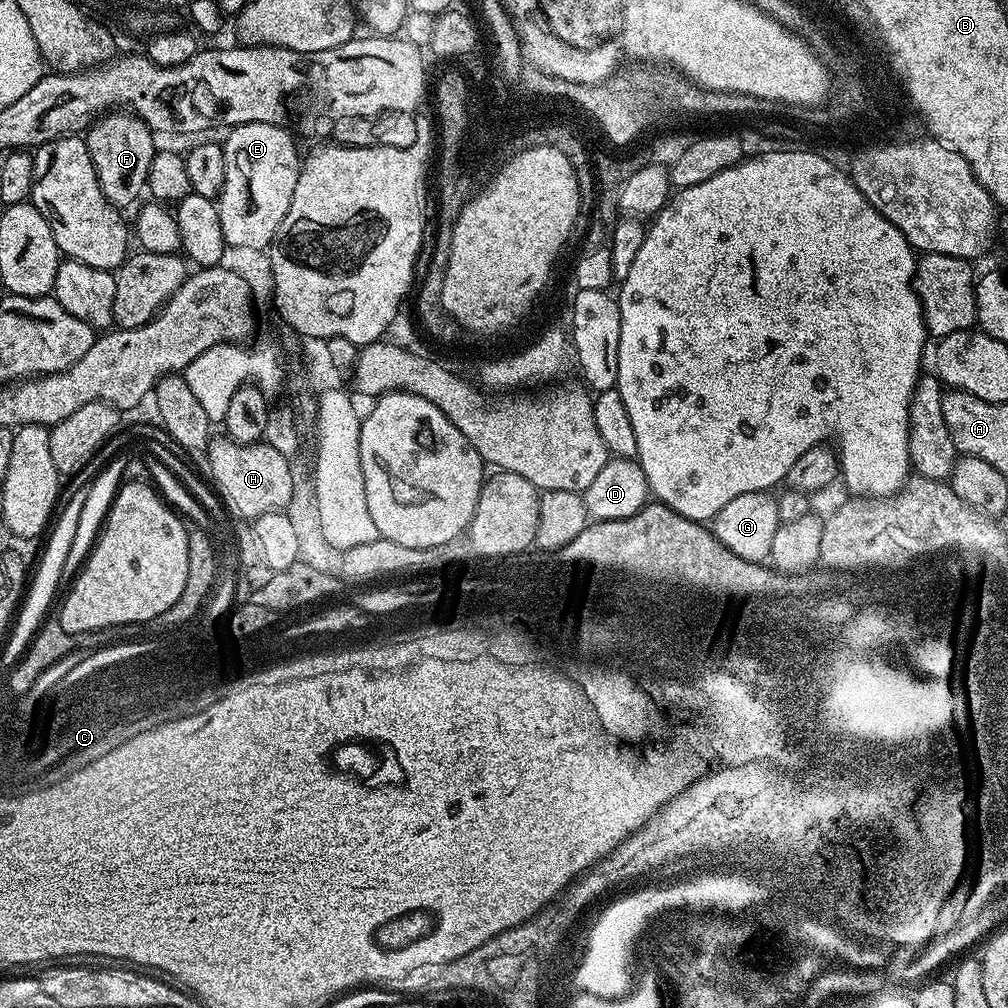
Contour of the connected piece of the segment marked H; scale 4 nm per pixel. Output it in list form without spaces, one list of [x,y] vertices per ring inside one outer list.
[[[220,434],[209,440],[206,459],[208,459],[208,468],[212,471],[210,480],[219,497],[219,503],[224,508],[228,507],[234,515],[241,516],[245,522],[257,520],[267,512],[279,512],[289,507],[287,504],[291,502],[292,495],[296,492],[296,484],[292,481],[292,468],[288,465],[289,457],[279,452],[273,444],[267,442],[239,444],[229,439],[227,435]]]

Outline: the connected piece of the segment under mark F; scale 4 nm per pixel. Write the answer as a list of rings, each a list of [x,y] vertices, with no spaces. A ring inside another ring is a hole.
[[[113,110],[99,117],[88,129],[86,143],[90,150],[90,162],[94,162],[94,170],[98,174],[98,186],[102,186],[102,194],[106,194],[115,208],[131,209],[141,199],[139,196],[145,195],[150,162],[158,151],[155,139],[157,137],[152,129],[127,110]]]

